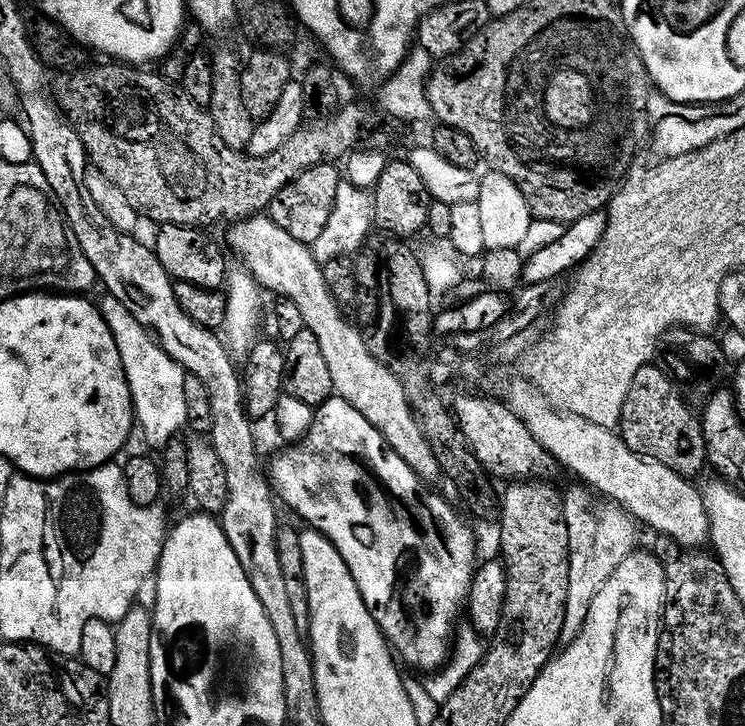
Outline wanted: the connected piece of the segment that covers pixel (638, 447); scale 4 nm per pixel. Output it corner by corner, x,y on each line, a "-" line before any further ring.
663,367
638,370
624,403
622,435
630,450
654,458
684,476
696,478
704,464
709,463
708,443
701,417
692,413
683,395
677,381

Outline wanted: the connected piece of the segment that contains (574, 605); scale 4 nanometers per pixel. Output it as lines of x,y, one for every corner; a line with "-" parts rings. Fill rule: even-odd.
582,484
572,486
564,492
564,513
567,529
570,530
570,594
567,602
567,618
564,619
563,639
577,639
588,620
592,602
604,588
606,582
622,563
633,555
640,544
641,525
628,510
624,516
600,516
604,508
616,508
619,503
598,497
589,487

